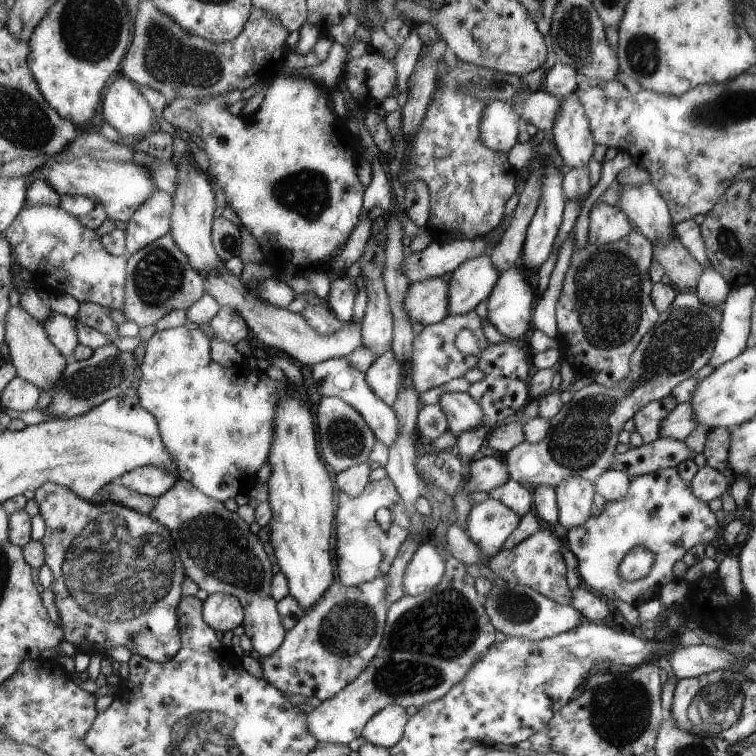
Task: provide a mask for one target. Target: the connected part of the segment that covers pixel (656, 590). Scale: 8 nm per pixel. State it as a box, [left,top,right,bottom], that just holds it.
[562,467,718,607]

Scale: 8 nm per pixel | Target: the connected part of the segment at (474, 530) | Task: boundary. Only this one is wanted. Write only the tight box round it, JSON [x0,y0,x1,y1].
[466,497,521,557]

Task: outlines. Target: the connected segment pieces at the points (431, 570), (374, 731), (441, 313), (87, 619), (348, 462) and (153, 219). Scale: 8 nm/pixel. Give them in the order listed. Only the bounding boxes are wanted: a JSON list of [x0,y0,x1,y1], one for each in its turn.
[[403,541,445,596],[361,704,409,748],[404,277,449,323],[35,483,185,663],[317,397,376,474],[126,189,172,254]]

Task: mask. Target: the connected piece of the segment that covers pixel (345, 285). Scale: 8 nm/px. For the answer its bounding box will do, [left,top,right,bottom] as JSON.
[326,274,358,323]

